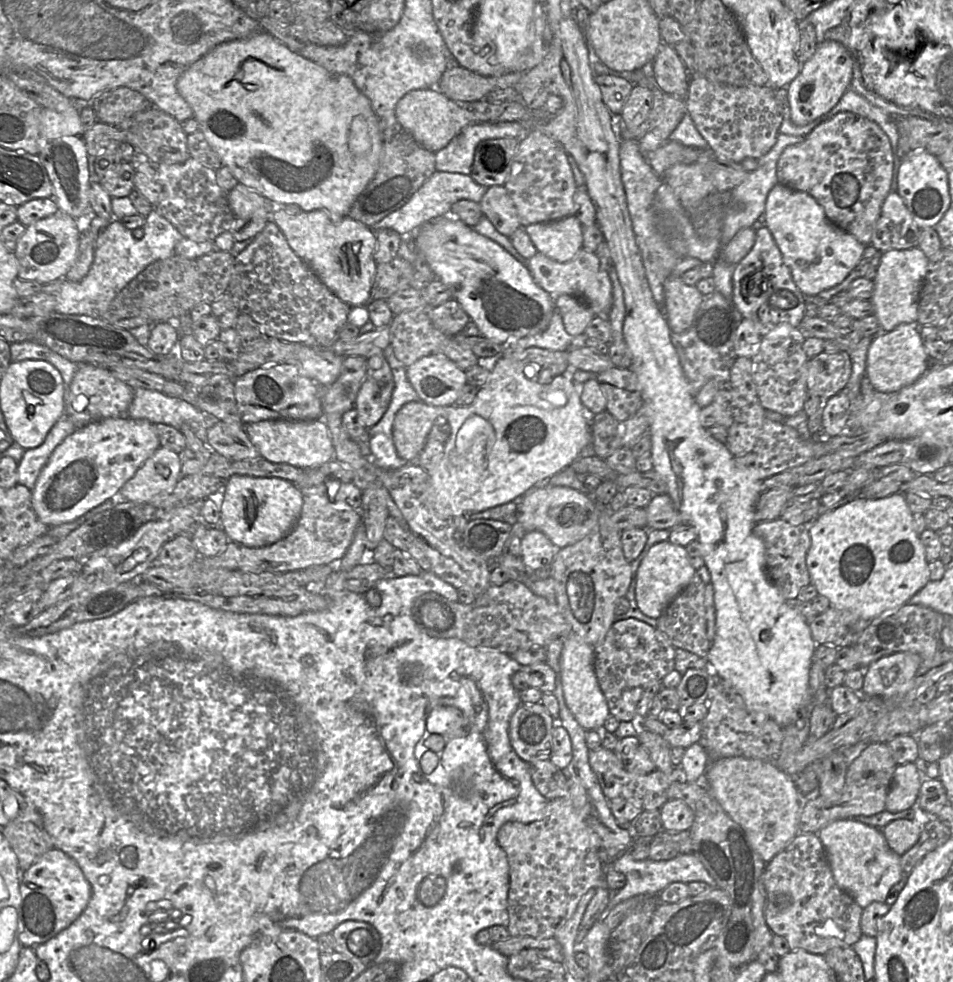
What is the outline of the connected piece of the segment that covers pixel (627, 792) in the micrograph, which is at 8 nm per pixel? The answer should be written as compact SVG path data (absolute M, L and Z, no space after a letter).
M603 747L589 751L589 764L597 776L603 794L609 801L618 797L634 798L641 801L643 810L649 811L659 810L668 800L667 790L670 784L683 778L679 767L675 767L671 773L664 773L658 769L644 775L629 772L613 750Z

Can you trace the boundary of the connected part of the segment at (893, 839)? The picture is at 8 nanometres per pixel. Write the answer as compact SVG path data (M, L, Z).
M906 819L893 820L881 829L889 848L899 856L916 844L921 831L919 825Z

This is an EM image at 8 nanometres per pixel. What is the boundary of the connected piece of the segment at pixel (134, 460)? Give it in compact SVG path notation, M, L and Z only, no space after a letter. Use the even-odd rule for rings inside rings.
M130 417L104 418L77 428L53 451L31 490L32 506L39 520L48 527L72 522L108 499L116 498L122 486L160 447L153 423Z

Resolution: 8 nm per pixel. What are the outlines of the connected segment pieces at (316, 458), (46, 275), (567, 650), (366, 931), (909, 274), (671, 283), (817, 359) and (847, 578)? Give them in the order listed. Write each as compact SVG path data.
M264 420L245 425L245 432L259 456L273 463L286 463L300 468L318 468L334 458L334 446L325 422Z
M60 210L26 226L15 248L19 263L18 277L37 281L42 285L58 278L65 278L75 262L81 232L82 222Z
M571 632L563 639L560 667L563 695L568 709L585 731L599 730L610 712L595 675L593 646Z
M348 920L340 923L331 932L334 951L362 963L371 964L381 949L377 929L368 922Z
M919 247L904 250L882 252L877 268L872 297L869 299L874 307L881 331L889 332L898 325L916 324L918 317L918 298L926 276L928 258Z
M670 274L664 281L664 315L671 332L682 333L693 323L704 300L696 286L686 285Z
M847 351L822 352L807 362L807 389L825 401L845 389L851 373Z
M900 492L880 499L855 498L817 516L809 524L808 532L811 545L806 565L811 584L818 594L829 600L830 607L850 611L870 621L907 604L930 581L924 547L913 529L913 514Z

